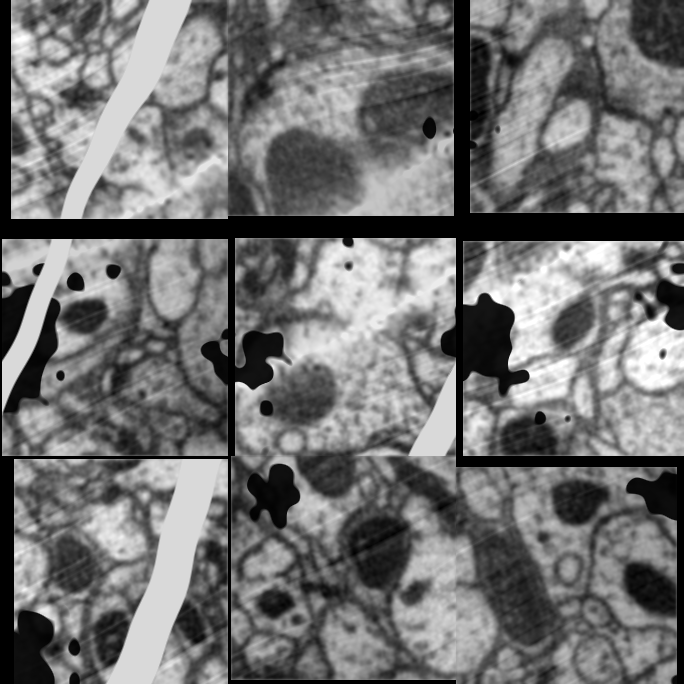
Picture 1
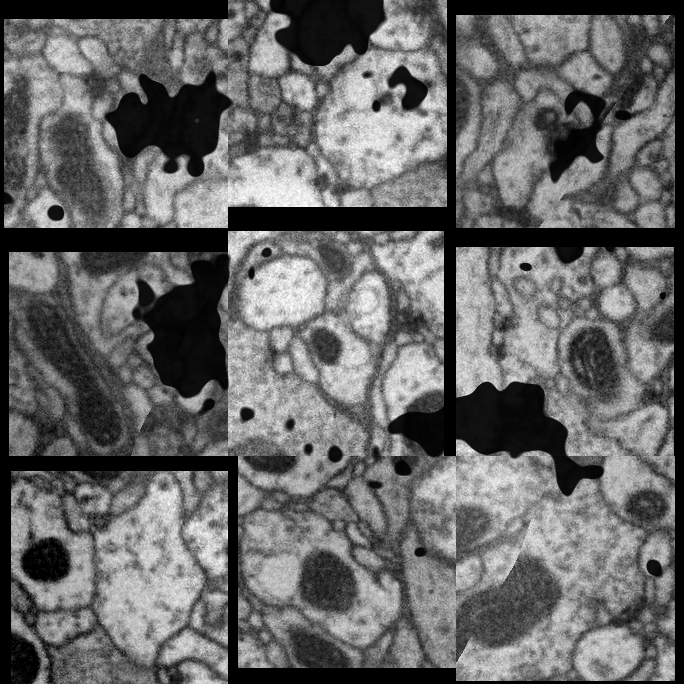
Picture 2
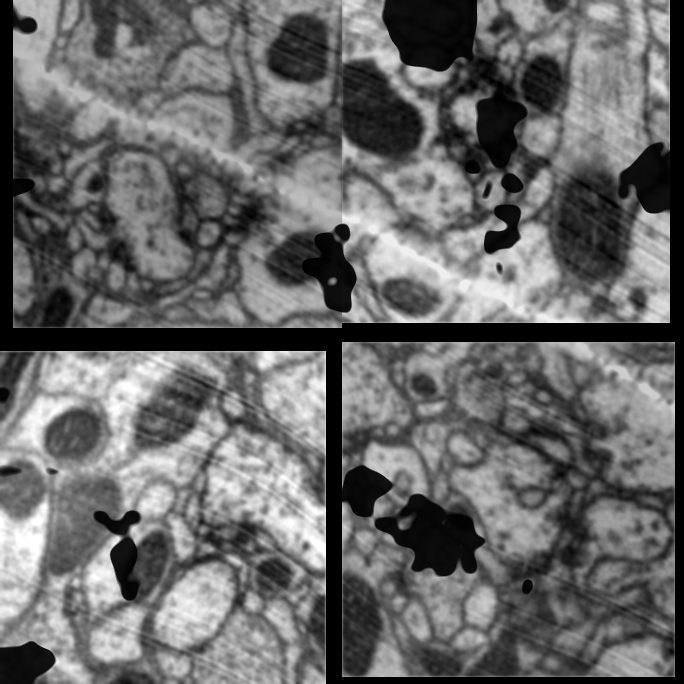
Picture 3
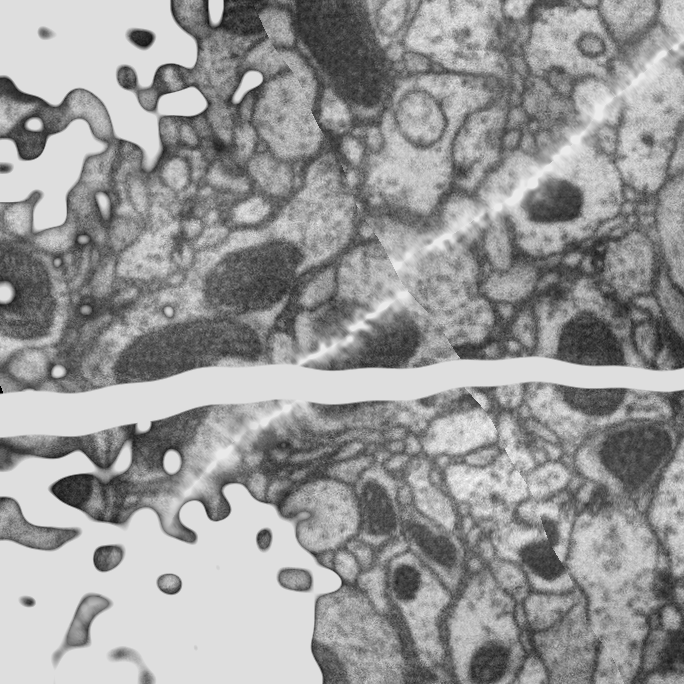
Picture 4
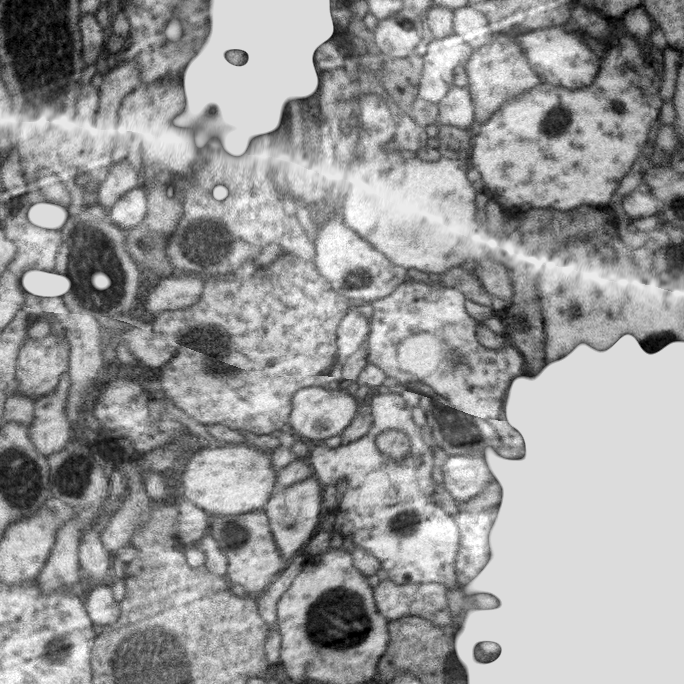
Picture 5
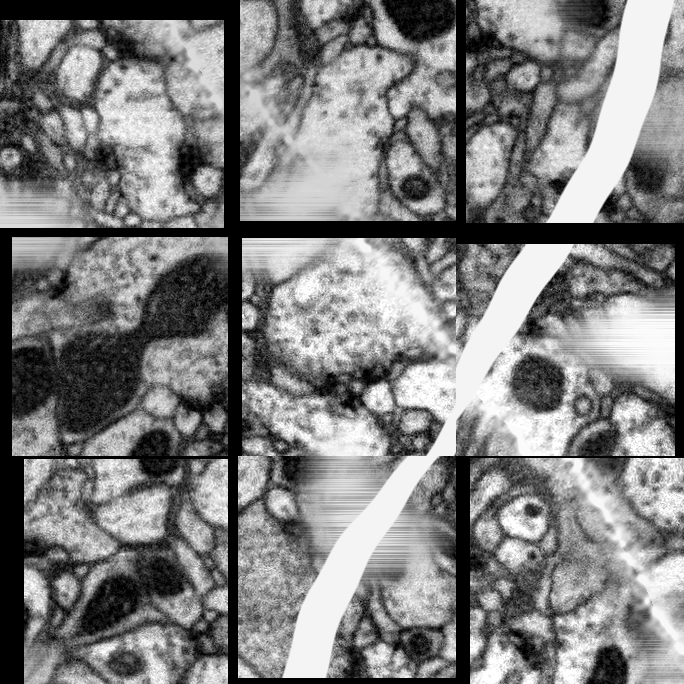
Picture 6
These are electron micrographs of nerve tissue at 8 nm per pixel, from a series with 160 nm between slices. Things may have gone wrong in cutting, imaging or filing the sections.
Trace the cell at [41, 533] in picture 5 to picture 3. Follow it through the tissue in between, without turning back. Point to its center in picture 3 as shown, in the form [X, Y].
[119, 638]

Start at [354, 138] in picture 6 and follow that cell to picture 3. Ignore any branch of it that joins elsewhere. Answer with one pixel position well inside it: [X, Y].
[309, 251]

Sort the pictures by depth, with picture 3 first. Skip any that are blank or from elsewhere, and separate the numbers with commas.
3, 6, 1, 4, 2, 5

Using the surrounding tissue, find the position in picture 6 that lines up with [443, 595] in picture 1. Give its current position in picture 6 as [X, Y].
[677, 471]

